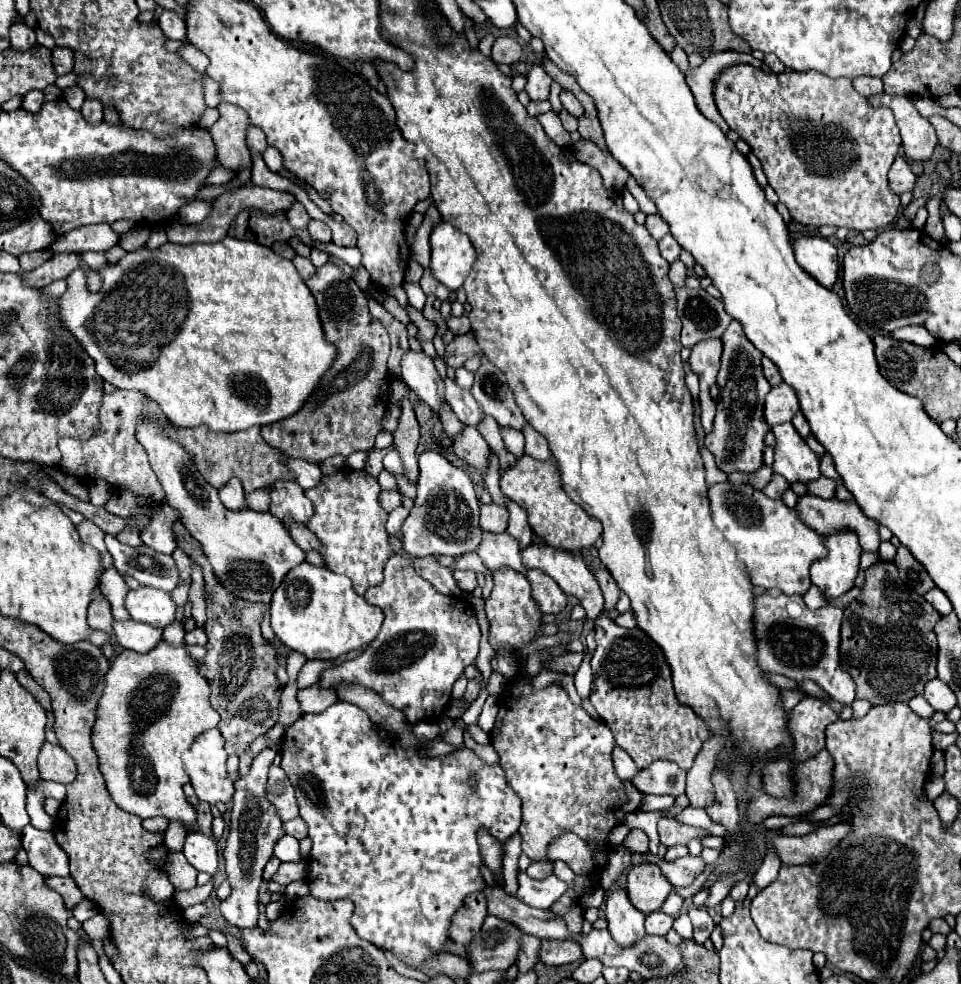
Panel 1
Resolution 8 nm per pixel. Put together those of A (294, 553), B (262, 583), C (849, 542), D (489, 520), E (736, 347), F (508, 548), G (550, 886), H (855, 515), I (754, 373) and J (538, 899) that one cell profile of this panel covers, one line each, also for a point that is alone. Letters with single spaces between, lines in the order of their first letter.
A B
C
D
E I
F
G J
H

